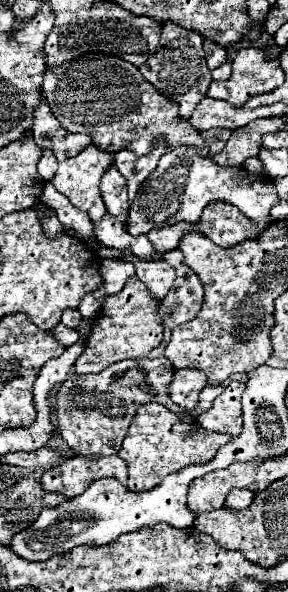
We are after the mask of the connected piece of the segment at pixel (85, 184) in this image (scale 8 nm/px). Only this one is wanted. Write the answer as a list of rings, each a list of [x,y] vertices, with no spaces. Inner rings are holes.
[[[88,145],[76,157],[70,157],[70,159],[62,161],[58,165],[56,175],[50,179],[50,183],[56,187],[56,191],[66,195],[76,209],[86,211],[94,223],[100,221],[106,213],[104,201],[100,197],[100,177],[102,177],[102,173],[106,173],[106,169],[112,167],[112,157],[114,157],[114,153],[104,153],[96,145]]]

